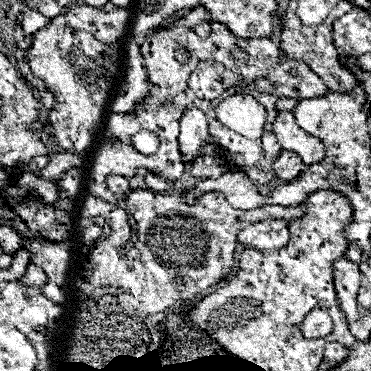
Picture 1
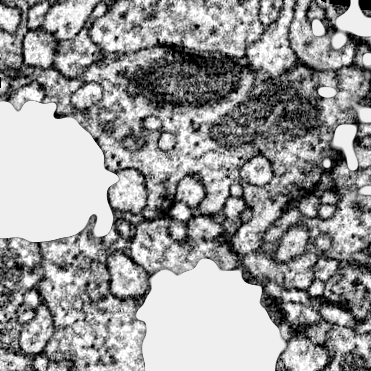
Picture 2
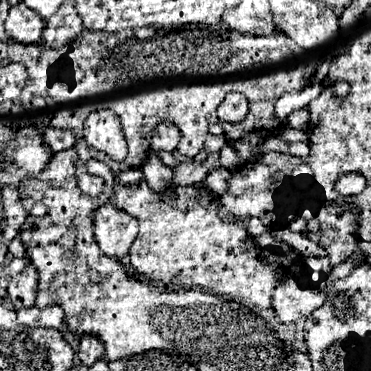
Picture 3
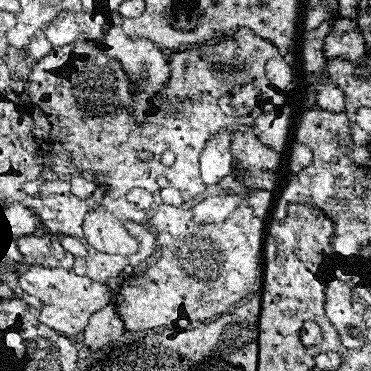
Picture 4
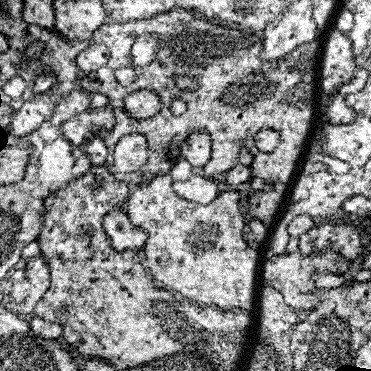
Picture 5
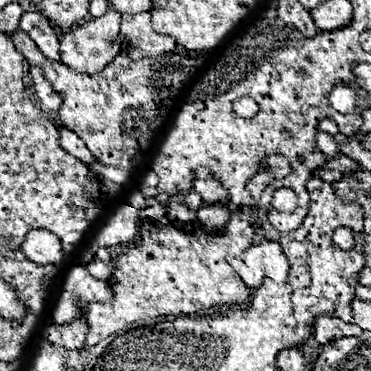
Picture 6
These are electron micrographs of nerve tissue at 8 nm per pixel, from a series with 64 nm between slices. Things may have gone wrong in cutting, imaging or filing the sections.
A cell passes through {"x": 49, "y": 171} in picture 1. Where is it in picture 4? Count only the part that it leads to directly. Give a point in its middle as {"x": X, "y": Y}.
{"x": 63, "y": 187}

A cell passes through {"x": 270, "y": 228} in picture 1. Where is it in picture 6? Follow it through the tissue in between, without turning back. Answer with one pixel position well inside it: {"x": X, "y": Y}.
{"x": 267, "y": 265}

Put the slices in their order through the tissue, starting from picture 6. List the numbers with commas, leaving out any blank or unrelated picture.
6, 3, 2, 5, 4, 1

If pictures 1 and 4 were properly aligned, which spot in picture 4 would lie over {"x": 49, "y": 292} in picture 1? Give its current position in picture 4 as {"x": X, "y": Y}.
{"x": 36, "y": 319}

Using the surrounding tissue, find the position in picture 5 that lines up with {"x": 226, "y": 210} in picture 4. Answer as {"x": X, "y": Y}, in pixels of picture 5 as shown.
{"x": 180, "y": 188}

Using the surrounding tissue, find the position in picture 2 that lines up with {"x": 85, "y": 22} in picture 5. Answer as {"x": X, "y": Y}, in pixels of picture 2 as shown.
{"x": 81, "y": 63}

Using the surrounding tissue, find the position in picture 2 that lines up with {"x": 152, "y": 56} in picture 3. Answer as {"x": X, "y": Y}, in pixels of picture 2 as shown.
{"x": 166, "y": 75}

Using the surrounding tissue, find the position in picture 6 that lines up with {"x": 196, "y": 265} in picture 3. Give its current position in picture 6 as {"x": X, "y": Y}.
{"x": 171, "y": 292}

